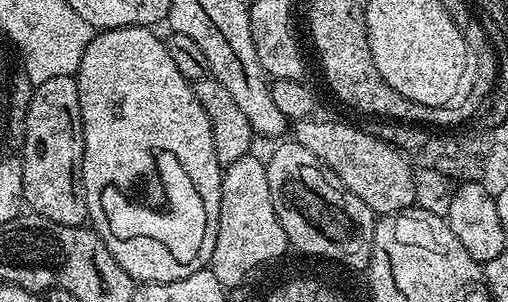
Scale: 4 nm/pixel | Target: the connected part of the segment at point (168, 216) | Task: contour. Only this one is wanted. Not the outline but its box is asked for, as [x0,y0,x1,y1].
[74,27,222,284]

